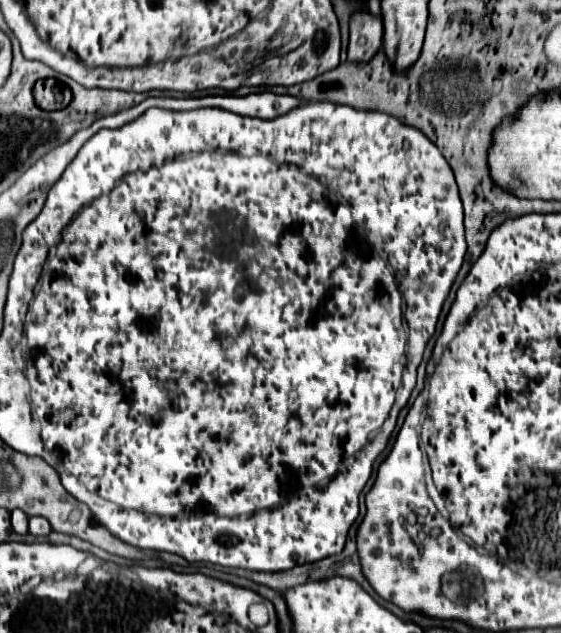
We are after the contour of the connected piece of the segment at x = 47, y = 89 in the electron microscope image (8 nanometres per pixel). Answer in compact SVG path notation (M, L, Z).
M46 79L34 85L34 99L36 99L36 105L44 111L58 111L70 105L72 91L62 81Z

